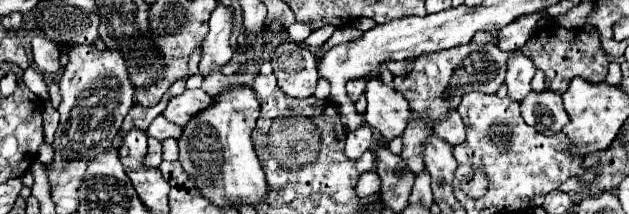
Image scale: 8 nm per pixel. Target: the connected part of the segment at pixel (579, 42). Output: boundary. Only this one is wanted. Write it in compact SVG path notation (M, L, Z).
M546 25L540 27L524 47L520 47L520 53L532 59L534 67L540 69L546 77L546 89L562 95L570 81L574 77L582 77L586 81L604 81L606 79L606 51L600 45L600 33L598 31L578 31L578 29L566 29L562 25Z

